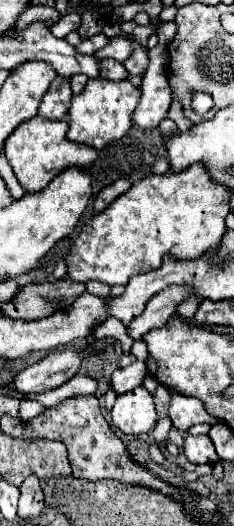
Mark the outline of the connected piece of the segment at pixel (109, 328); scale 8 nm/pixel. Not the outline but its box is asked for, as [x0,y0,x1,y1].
[96,318,134,352]

